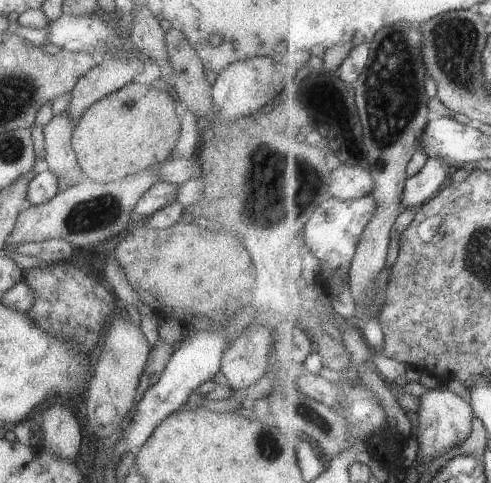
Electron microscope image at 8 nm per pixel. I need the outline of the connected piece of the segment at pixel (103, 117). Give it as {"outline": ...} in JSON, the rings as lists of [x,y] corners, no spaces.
{"outline":[[[127,83],[94,102],[72,132],[73,152],[84,176],[105,184],[167,161],[181,130],[175,105],[161,88],[143,83]]]}

